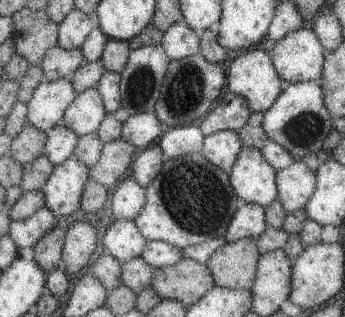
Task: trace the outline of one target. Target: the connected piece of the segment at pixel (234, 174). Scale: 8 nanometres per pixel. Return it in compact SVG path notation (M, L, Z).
M242 147L229 171L234 195L246 204L266 207L277 199L276 170L262 159L259 150Z

